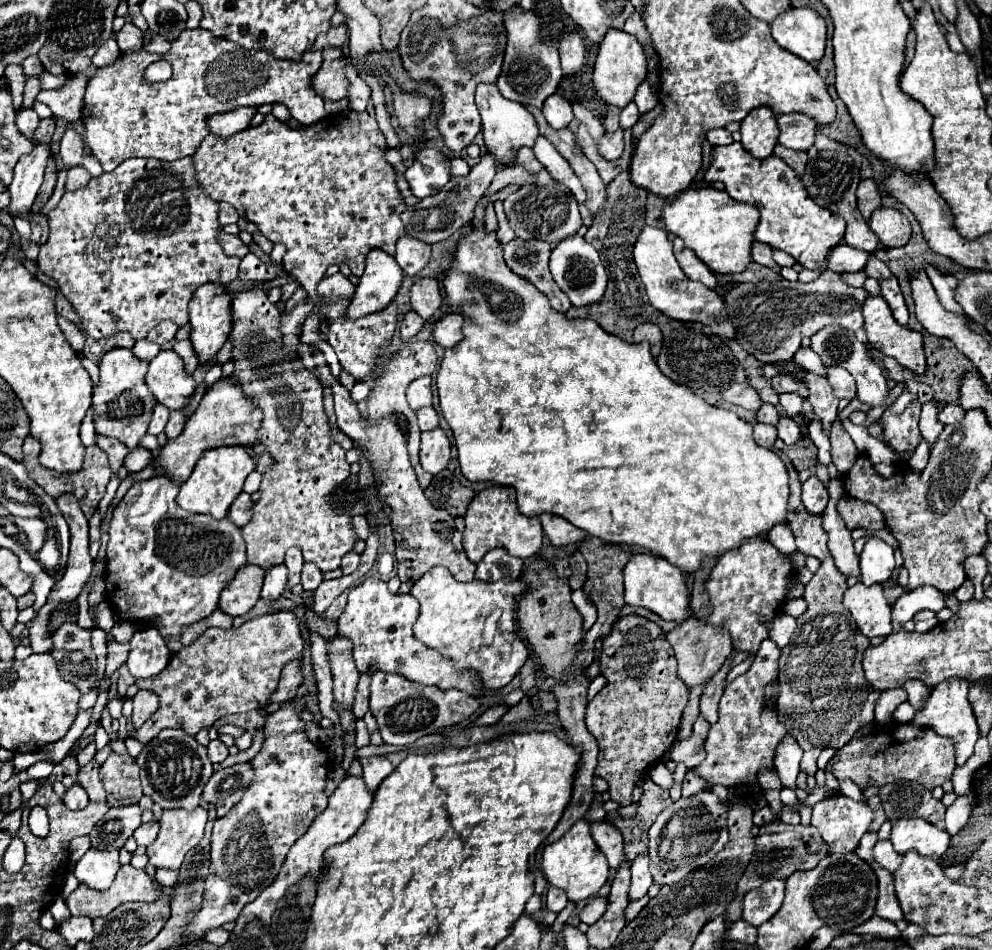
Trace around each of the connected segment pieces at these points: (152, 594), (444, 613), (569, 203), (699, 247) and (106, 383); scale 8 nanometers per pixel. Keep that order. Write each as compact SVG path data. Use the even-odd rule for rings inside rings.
M157 475L153 479L147 479L147 481L139 481L135 483L127 495L119 501L119 505L115 507L115 513L113 513L113 519L111 519L111 529L109 529L109 545L107 545L107 577L105 577L105 583L107 583L107 601L115 607L117 615L121 621L129 621L133 625L137 623L149 623L151 627L159 629L159 633L163 635L165 641L179 641L181 639L181 633L185 627L209 617L217 605L219 605L219 595L221 591L229 585L229 581L235 577L237 569L241 565L247 563L247 557L245 557L245 549L243 549L243 535L241 535L241 529L229 521L227 517L217 521L213 517L205 517L205 515L197 515L197 513L189 513L189 511L183 511L177 503L175 503L175 497L179 493L179 487L165 475Z
M433 567L411 589L411 595L421 603L413 635L427 647L453 659L457 669L473 669L481 675L483 689L497 691L517 675L529 657L529 649L521 641L513 619L513 605L523 589L525 583L521 579L507 583L459 583L447 569Z
M525 147L519 149L517 161L513 165L523 165L529 173L539 177L537 185L523 185L517 193L513 193L505 199L505 213L507 213L511 227L515 229L517 237L519 239L521 237L523 239L541 239L547 243L555 243L555 241L561 241L569 235L575 235L581 227L581 213L579 213L579 207L577 207L573 193L563 183L557 183L543 169L543 165L535 159L531 149L525 149Z
M713 187L687 189L663 209L663 219L667 231L681 237L713 273L741 273L753 261L751 245L755 241L753 235L759 223L759 211L753 205L731 199L727 191Z
M111 349L99 361L101 383L93 393L93 413L95 413L95 431L105 437L115 437L129 449L139 445L139 439L147 433L147 425L157 405L155 395L145 385L147 361L141 361L133 355L131 349Z

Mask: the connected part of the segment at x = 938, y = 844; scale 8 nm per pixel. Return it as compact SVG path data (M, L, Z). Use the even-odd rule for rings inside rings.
M899 819L893 823L891 843L899 853L917 851L921 857L941 859L949 849L951 835L923 819Z

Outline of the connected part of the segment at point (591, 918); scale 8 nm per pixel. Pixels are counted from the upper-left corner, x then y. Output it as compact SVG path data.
M593 897L589 899L589 903L579 911L579 919L581 923L587 923L587 925L593 925L607 909L607 899L603 897Z

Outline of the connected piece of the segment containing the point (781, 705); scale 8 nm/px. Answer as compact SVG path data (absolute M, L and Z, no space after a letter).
M791 463L785 465L789 471L789 505L787 521L795 533L797 549L805 555L813 555L821 561L821 567L813 573L813 579L805 585L807 611L797 617L797 629L791 641L781 649L779 657L779 685L781 695L777 699L777 717L785 723L787 731L797 739L805 751L801 769L807 775L815 775L817 757L821 749L839 749L837 739L853 739L857 727L873 723L873 707L879 693L863 675L861 657L869 647L869 639L857 631L851 613L843 607L841 599L847 589L847 575L843 575L827 549L827 533L821 527L821 515L811 515L801 505L801 483Z

